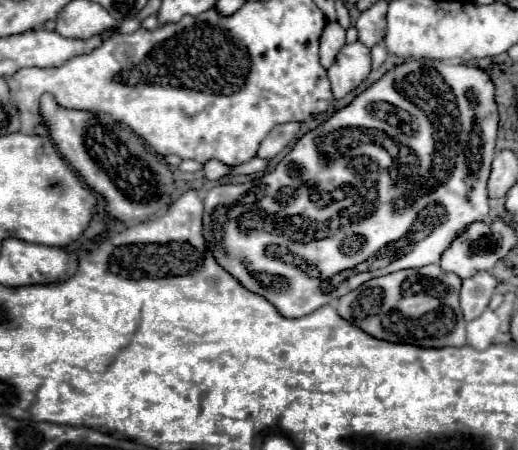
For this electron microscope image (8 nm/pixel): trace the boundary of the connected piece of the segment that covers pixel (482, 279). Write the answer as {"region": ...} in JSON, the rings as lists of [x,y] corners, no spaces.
{"region":[[[481,271],[463,281],[461,309],[463,309],[465,321],[477,319],[487,309],[495,287],[497,287],[497,279],[493,275],[489,275],[487,271]]]}

